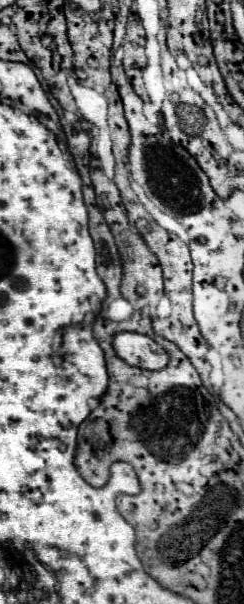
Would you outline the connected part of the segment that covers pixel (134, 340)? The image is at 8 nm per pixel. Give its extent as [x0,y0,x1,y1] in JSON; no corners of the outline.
[115,333,169,371]

